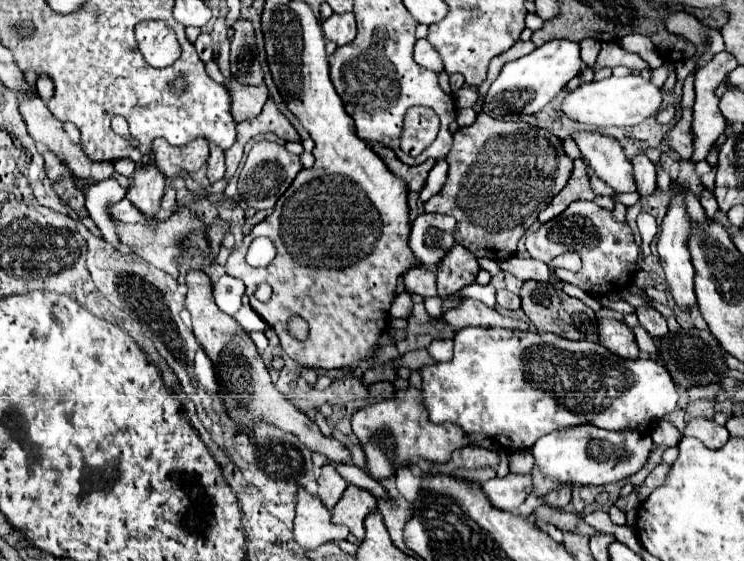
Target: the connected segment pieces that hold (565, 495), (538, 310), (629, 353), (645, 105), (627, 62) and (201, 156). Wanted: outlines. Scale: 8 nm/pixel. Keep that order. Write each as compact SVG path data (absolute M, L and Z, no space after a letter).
M561 486L553 492L549 492L543 500L551 508L565 508L571 502L571 486Z
M537 280L523 282L519 296L521 296L521 310L535 324L537 330L553 332L553 334L569 338L569 340L597 342L597 318L595 318L595 312L591 308L587 308L581 300L571 298L565 292L557 292L547 282L537 282Z
M599 320L599 342L625 360L639 358L639 346L633 332L619 320Z
M639 74L629 76L609 76L599 82L589 82L567 94L567 98L561 104L561 110L583 124L591 124L595 128L603 126L637 126L641 120L655 116L659 112L659 106L663 102L661 88L657 88L651 80L641 78Z
M603 42L601 44L601 52L597 56L597 62L593 66L593 72L601 70L601 68L615 68L615 66L619 65L627 66L631 70L645 70L649 66L637 54L623 50L619 44L615 44L615 42Z
M155 140L153 154L155 166L171 182L179 178L181 172L197 172L201 166L205 166L209 146L205 140L193 140L193 144L187 144L185 148L175 148L167 140Z

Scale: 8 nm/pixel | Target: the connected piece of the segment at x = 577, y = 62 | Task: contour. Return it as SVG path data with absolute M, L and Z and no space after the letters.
M551 40L549 44L543 44L535 52L507 62L499 76L493 80L491 88L487 90L483 104L489 108L487 112L503 118L503 116L521 116L521 114L535 114L539 112L547 102L551 102L565 84L577 76L581 70L581 58L579 58L579 44L571 40Z

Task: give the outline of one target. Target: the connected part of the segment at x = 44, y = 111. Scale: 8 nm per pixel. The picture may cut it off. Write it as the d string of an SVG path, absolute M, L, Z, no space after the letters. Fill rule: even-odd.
M29 94L29 96L17 96L19 98L19 112L27 124L27 130L29 130L29 136L35 140L35 142L41 142L45 144L77 178L91 178L91 180L105 180L105 178L111 178L113 176L113 162L91 162L91 160L85 160L81 156L81 144L79 144L79 132L73 124L69 122L61 122L57 120L47 104L35 96L35 94Z

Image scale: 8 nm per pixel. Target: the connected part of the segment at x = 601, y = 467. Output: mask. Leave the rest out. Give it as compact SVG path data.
M581 424L541 436L531 448L531 454L539 472L549 480L573 486L605 486L635 474L647 462L651 448L651 436L641 436L637 432L605 432L593 424Z

